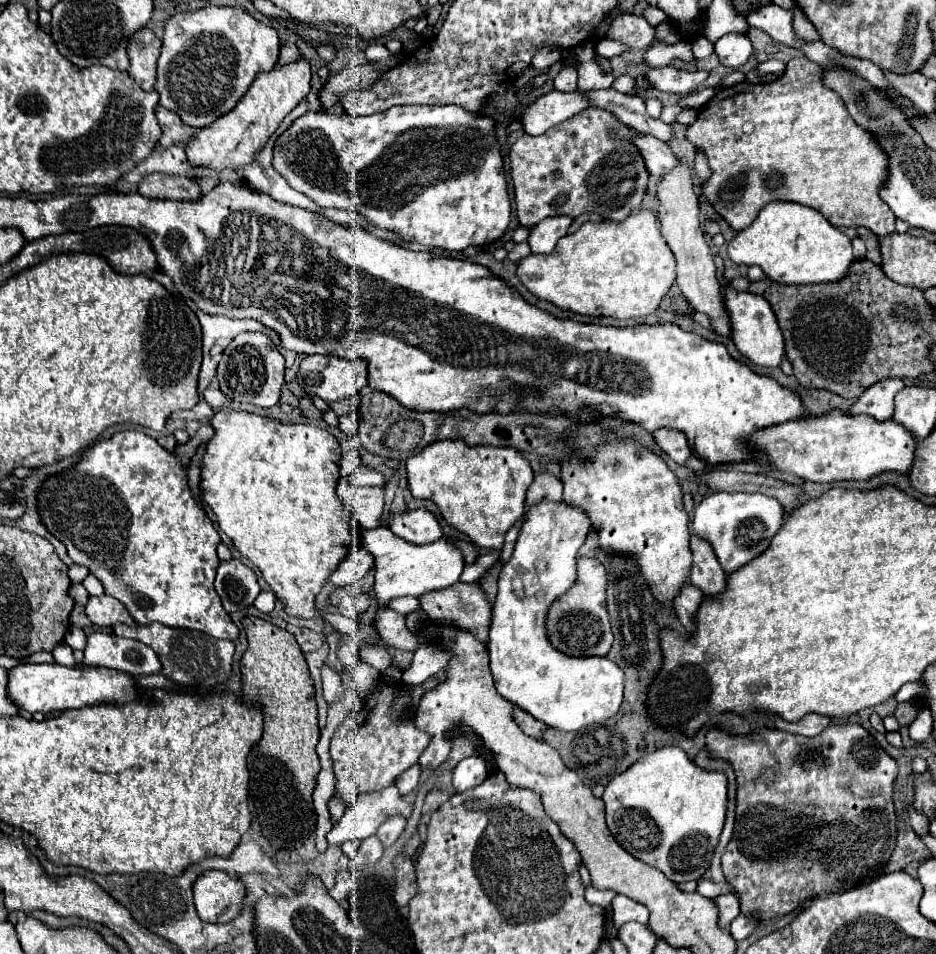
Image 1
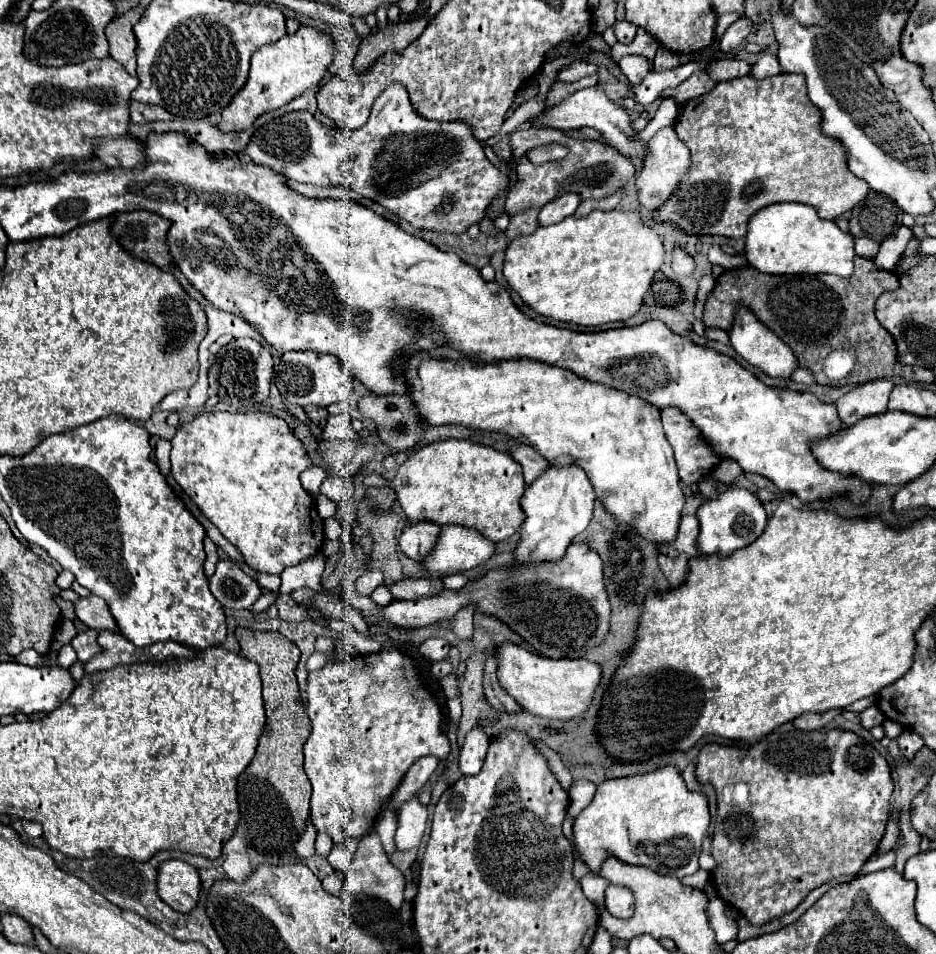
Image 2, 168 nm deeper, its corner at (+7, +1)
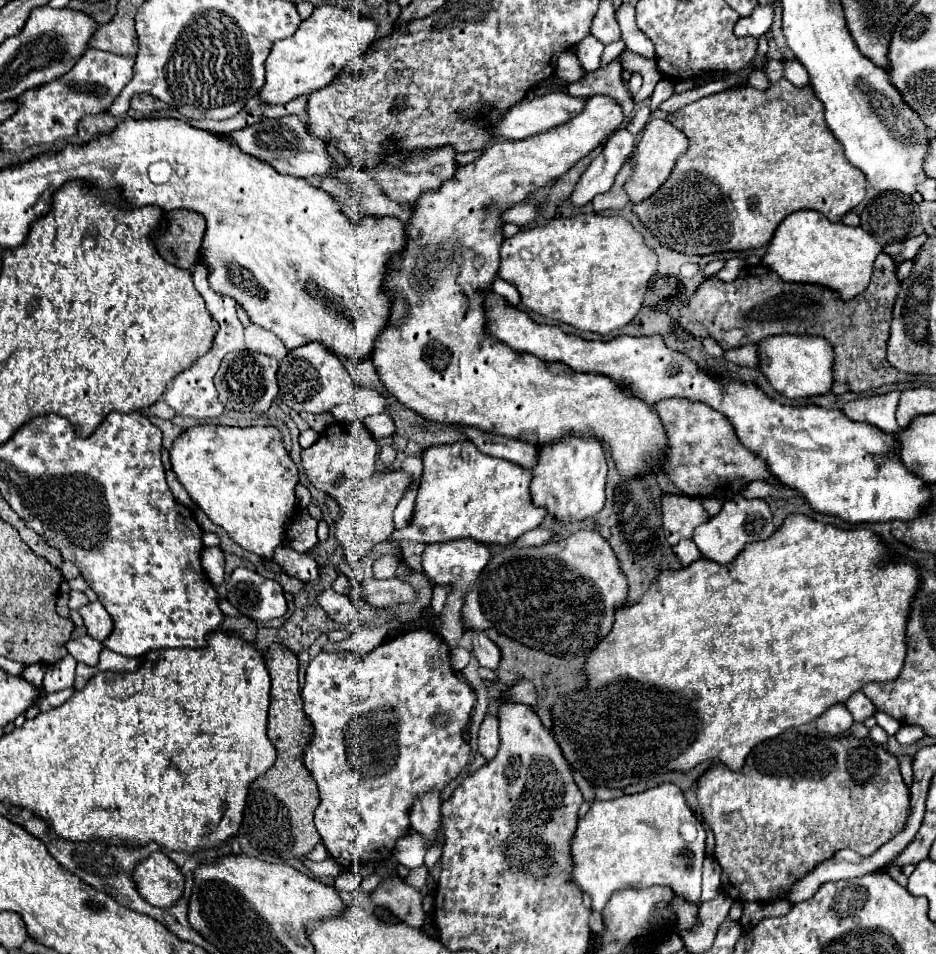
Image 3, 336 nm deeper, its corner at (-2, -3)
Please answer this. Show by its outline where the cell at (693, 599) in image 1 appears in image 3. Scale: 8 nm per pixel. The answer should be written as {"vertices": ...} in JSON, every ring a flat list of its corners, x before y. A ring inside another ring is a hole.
{"vertices":[[692,538,680,540,680,542,674,546,674,554,676,554,676,558,682,562,682,566,688,566,688,564,692,564,692,562,696,562,696,560,702,558,702,552,696,548,696,544,694,544]]}

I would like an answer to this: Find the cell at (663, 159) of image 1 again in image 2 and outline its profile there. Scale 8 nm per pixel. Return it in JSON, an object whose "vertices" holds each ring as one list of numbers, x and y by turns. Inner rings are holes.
{"vertices":[[585,88,575,92,573,96,569,96,567,100,563,100,561,104,553,106,551,110,547,110,539,120,531,118,531,124,539,122,543,128,555,128,555,130,577,130,577,128,593,128,601,134,601,140,609,146,613,146,615,150,619,150,623,156,627,158,637,158,637,160,645,160,649,148,647,142,637,138,639,132,633,128,629,114,625,112,625,108,617,106,615,102,611,102,603,92,595,90,595,88]]}

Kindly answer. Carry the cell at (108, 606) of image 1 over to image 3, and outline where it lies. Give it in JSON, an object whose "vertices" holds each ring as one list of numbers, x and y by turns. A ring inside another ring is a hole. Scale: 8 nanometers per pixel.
{"vertices":[[90,602,90,604,82,606,80,614,82,614,84,626,92,638,104,642,110,636,112,618,108,616,108,612,104,612,104,606,100,602]]}

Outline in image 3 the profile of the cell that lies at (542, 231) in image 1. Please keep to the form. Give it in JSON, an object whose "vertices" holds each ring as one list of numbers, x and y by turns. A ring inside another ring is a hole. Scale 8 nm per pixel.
{"vertices":[[626,128,616,130,608,138,602,154,588,166,572,192,572,202,576,206,586,206,596,194,604,194,612,188,620,166,624,166,624,160,630,158,634,150,634,140,634,134,630,134]]}

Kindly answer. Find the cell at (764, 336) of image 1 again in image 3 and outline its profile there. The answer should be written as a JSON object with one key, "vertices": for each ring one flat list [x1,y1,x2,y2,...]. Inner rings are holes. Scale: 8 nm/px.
{"vertices":[[770,336,760,342,760,370,772,388,788,398,820,396,830,392,834,384,834,348,822,336]]}

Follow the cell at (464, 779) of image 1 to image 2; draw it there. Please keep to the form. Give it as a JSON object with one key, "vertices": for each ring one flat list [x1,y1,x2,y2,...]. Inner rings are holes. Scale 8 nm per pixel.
{"vertices":[[473,728,465,736,465,742,463,742,461,752,459,752,459,770,463,776,479,774,479,770,485,762,487,748,489,748,489,738,483,734,483,730]]}

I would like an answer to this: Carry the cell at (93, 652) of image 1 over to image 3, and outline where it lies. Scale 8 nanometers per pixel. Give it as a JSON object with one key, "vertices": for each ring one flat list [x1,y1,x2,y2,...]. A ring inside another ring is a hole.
{"vertices":[[82,636,82,638,66,642,68,654,72,654,78,662,84,662,86,666,96,666,98,664,98,654,100,654,102,648,104,648,102,642,90,638,90,636]]}

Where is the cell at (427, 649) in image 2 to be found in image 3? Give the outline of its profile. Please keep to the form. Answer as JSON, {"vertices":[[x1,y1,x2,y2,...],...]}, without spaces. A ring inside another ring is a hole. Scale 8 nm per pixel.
{"vertices":[[460,538,460,540,450,540,450,542,440,542,440,544,428,544,424,554,422,554,422,566,424,572,430,580,434,580,434,584,438,586,450,586,448,592,448,600,446,606,442,610,442,628,438,630,440,636,448,642,450,648,454,648,460,638,462,638,462,626,460,626,460,608,464,604,464,596,470,592,472,584,476,582,478,574,482,572,482,568,488,564,488,560,492,558,490,548,472,540,472,538]]}

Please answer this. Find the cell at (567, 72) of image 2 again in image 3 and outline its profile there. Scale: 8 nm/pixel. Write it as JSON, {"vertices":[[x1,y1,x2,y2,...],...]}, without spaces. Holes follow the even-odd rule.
{"vertices":[[566,50,564,54,560,54,560,58,558,58,558,66,556,66,556,74,558,74,560,78,570,80,570,82,574,82,574,80,578,80,578,78,584,76,584,70,580,68,578,58,576,58,574,52]]}

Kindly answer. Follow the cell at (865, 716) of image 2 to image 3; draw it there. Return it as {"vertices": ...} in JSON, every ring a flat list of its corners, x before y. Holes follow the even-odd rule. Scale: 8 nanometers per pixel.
{"vertices":[[860,690,860,692,854,692,854,694,848,698,846,706,848,706,848,710,852,712,852,716,854,716,856,722,862,722,862,720,874,716,874,710,876,710,876,708,870,704,870,700,864,696,862,690]]}

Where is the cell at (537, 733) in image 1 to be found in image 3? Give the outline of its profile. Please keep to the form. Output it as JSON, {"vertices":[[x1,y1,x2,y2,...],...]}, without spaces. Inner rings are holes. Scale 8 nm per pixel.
{"vertices":[[476,632,474,634,472,646,474,646,474,654,476,654,480,666,496,670,496,666,500,662,500,650,484,632]]}

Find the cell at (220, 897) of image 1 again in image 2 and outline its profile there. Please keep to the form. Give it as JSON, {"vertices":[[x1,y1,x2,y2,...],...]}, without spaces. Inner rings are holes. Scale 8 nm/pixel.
{"vertices":[[169,860,159,866,159,896,177,912,189,914,201,898,199,870,183,860]]}

